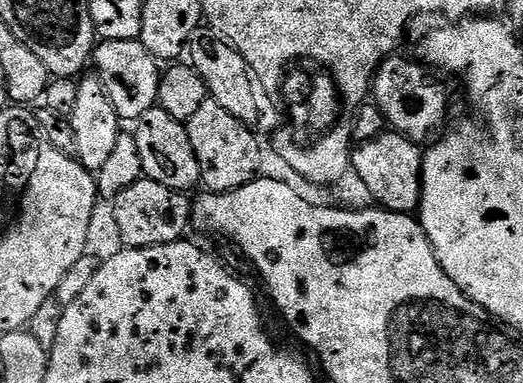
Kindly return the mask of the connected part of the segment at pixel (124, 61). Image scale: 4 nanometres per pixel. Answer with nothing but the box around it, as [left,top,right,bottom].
[92,40,162,123]

